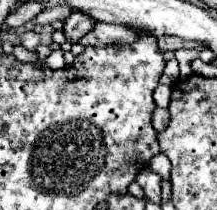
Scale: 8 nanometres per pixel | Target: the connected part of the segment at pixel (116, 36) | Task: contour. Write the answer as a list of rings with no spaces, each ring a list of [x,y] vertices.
[[[96,23],[90,33],[86,33],[80,43],[92,45],[92,47],[106,47],[106,45],[130,45],[138,39],[138,33],[132,29],[126,29],[122,25],[110,25],[110,23]]]

